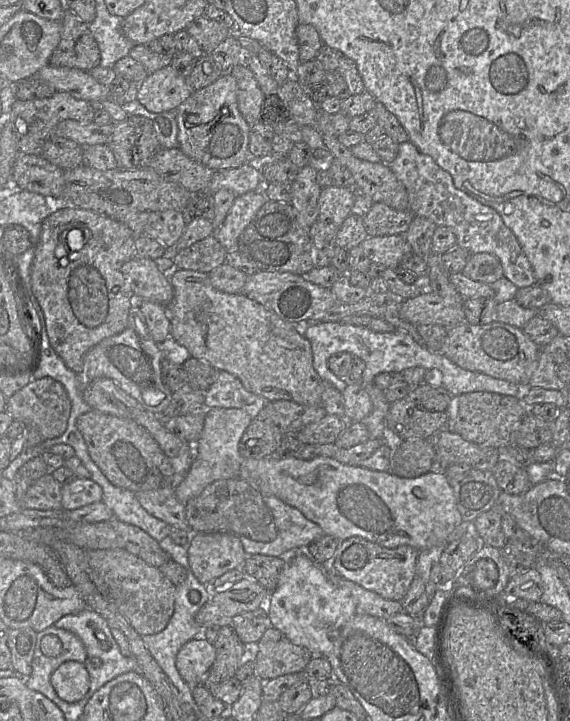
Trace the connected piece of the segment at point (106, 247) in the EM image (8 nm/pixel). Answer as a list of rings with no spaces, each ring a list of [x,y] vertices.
[[[68,205],[54,206],[42,222],[30,269],[31,290],[44,314],[51,347],[78,375],[86,353],[127,326],[135,298],[121,268],[135,256],[135,239],[125,224]]]

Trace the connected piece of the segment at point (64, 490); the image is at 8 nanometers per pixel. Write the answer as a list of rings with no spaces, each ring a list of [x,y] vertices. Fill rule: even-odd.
[[[76,478],[61,486],[62,509],[71,511],[103,500],[102,488],[90,478]]]

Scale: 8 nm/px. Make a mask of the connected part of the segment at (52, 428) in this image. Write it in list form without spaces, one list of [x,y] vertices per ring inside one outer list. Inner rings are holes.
[[[45,377],[32,380],[6,399],[6,412],[24,426],[33,427],[43,439],[52,439],[65,432],[71,413],[71,401],[61,383]]]

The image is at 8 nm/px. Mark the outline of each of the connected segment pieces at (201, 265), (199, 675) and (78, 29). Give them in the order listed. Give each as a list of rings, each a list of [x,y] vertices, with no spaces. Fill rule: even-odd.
[[[212,235],[183,250],[174,252],[172,261],[177,269],[208,274],[225,263],[226,253],[223,246]]]
[[[198,636],[185,643],[176,656],[181,677],[191,686],[203,685],[216,658],[214,645]]]
[[[66,6],[61,24],[60,42],[53,51],[49,64],[56,67],[78,68],[87,72],[99,66],[99,47],[88,24]]]

